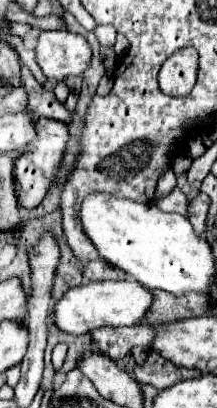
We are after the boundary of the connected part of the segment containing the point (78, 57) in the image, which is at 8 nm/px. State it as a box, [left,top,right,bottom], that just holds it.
[35,31,93,88]

